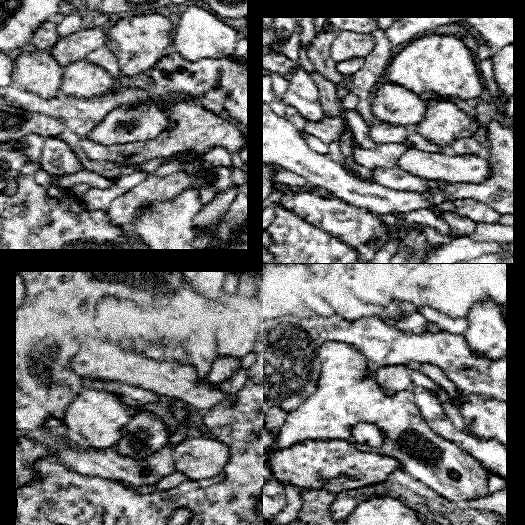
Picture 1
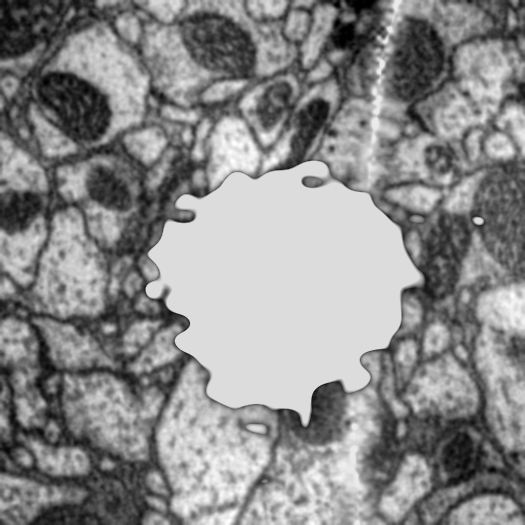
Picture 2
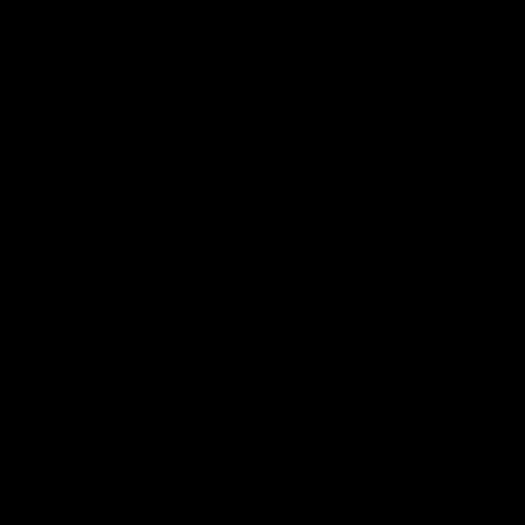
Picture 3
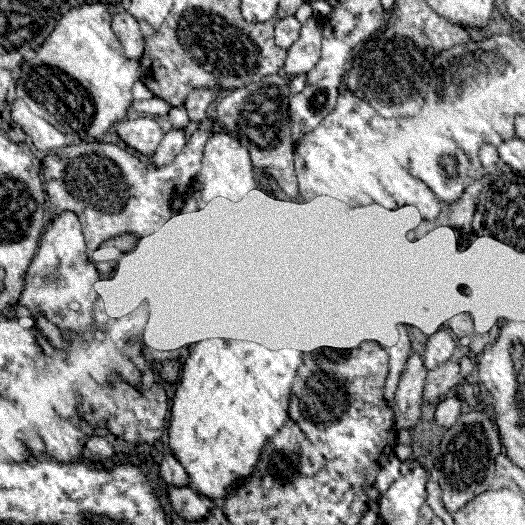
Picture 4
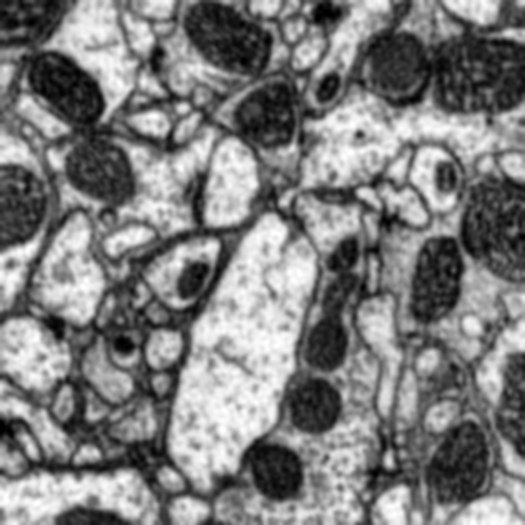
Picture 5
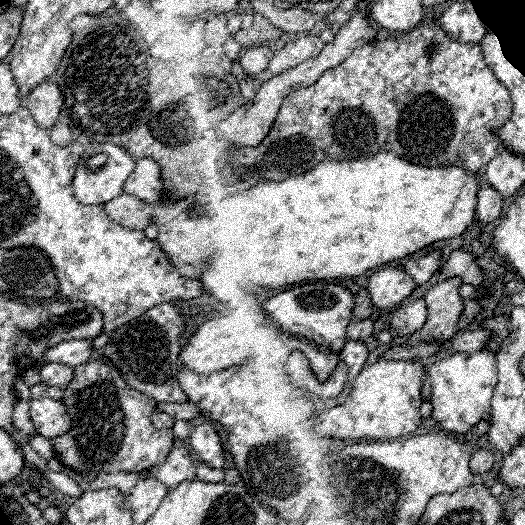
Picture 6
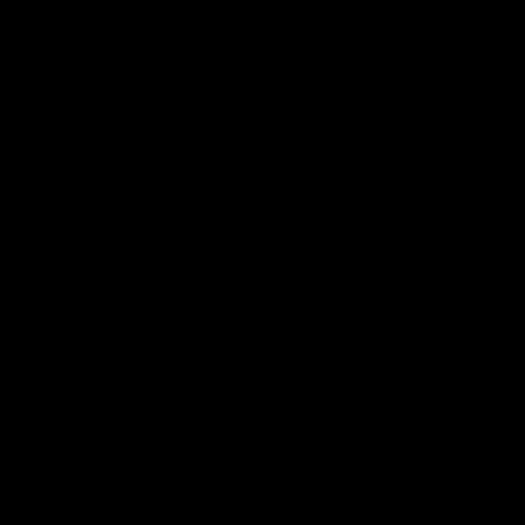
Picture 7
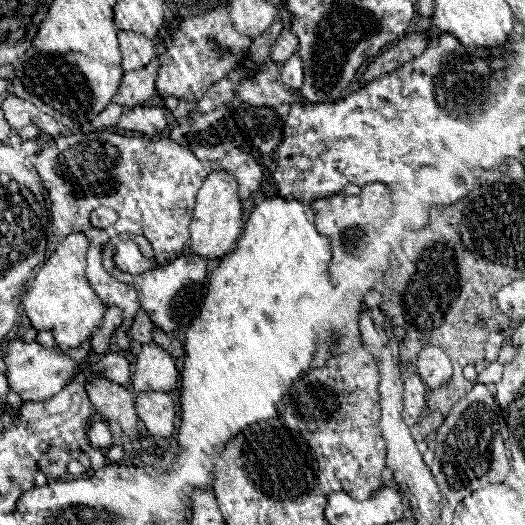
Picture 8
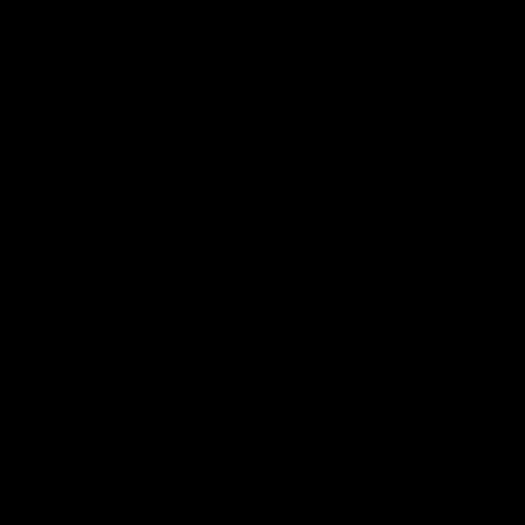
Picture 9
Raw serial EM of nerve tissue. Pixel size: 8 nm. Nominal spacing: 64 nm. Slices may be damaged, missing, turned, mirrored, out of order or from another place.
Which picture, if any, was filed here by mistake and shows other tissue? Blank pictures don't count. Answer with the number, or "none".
1

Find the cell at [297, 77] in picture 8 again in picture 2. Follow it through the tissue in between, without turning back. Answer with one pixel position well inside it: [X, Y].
[325, 15]

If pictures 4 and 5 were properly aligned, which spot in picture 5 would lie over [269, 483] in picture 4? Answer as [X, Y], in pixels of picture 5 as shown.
[261, 489]

